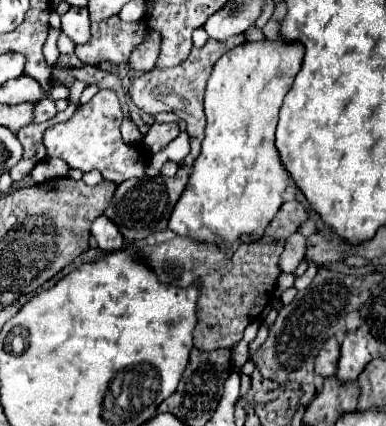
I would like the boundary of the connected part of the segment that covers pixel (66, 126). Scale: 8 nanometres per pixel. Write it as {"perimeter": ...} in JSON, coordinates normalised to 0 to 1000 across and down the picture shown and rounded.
{"perimeter":[[[262,209],[231,242],[210,246],[194,270],[153,293],[127,298],[111,312],[111,336],[122,369],[163,373],[184,397],[205,401],[241,401],[251,397],[277,425],[313,430],[339,415],[376,415],[376,392],[386,383],[386,354],[365,340],[329,340],[313,326],[308,293],[319,279],[319,261],[298,214]]]}

